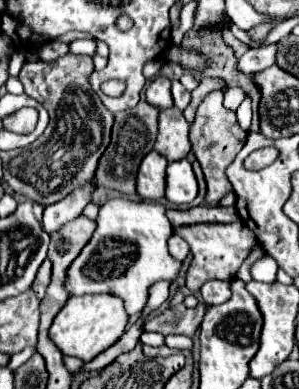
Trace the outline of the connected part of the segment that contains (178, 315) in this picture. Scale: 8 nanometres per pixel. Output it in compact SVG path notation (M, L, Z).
M184 303L172 305L166 311L162 311L158 317L146 323L146 331L158 331L162 335L194 335L202 323L202 317L206 315L208 305L196 305L194 309L188 309Z

